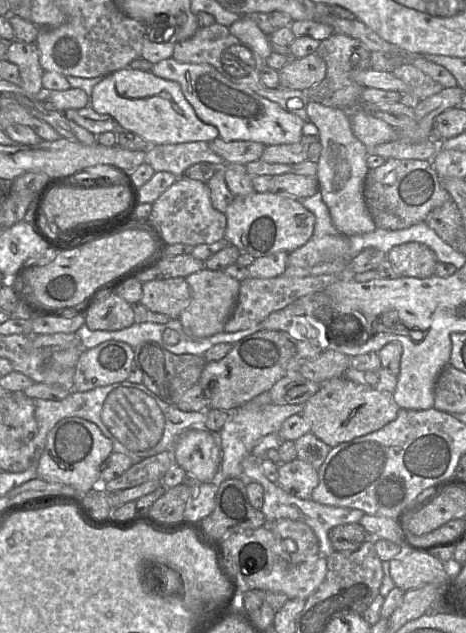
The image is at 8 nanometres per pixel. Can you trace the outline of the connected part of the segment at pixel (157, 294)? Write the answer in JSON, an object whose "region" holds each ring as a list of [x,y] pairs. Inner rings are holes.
{"region":[[[174,277],[144,282],[139,303],[152,312],[179,319],[190,300],[191,290],[185,278]]]}

